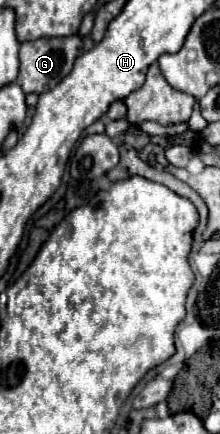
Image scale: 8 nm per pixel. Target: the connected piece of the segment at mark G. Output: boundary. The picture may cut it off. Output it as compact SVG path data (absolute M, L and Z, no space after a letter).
M77 35L69 37L39 37L33 41L21 43L19 59L21 59L21 71L17 77L17 85L25 93L43 93L53 89L65 75L69 75L75 57L81 51L81 39Z

